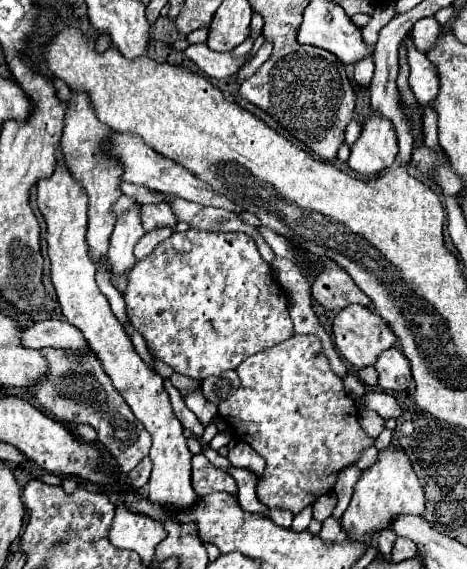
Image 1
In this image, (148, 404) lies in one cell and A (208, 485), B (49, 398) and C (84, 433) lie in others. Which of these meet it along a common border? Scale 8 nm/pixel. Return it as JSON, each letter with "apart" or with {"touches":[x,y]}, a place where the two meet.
{"A":{"touches":[191,477]},"B":{"touches":[123,399]},"C":"apart"}

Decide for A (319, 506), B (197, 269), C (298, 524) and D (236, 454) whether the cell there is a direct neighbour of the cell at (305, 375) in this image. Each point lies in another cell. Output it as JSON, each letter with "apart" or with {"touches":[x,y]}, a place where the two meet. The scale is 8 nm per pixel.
{"A":{"touches":[321,495]},"B":{"touches":[264,350]},"C":{"touches":[302,510]},"D":{"touches":[255,452]}}

